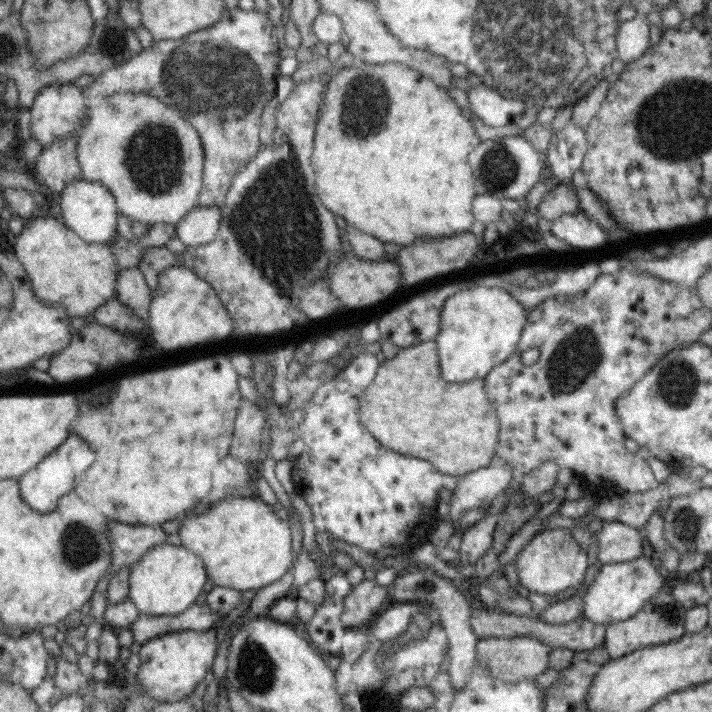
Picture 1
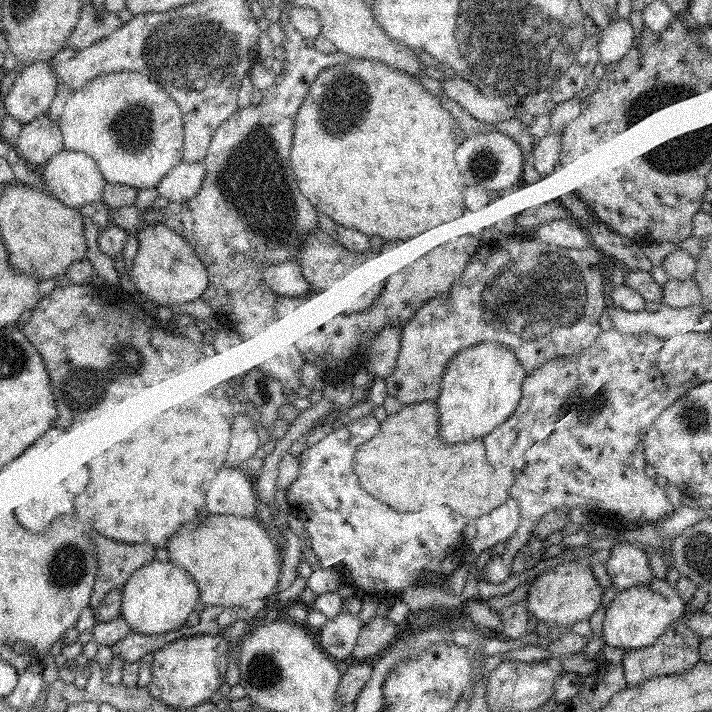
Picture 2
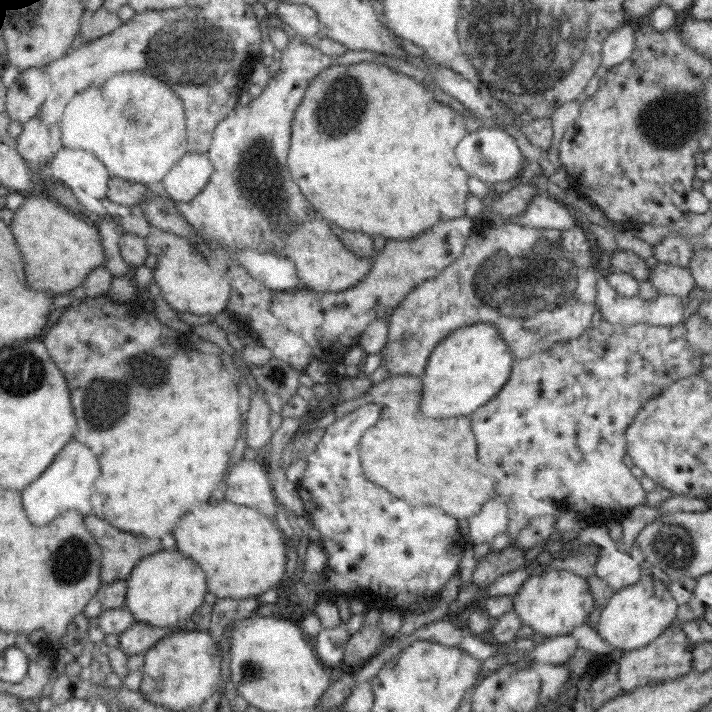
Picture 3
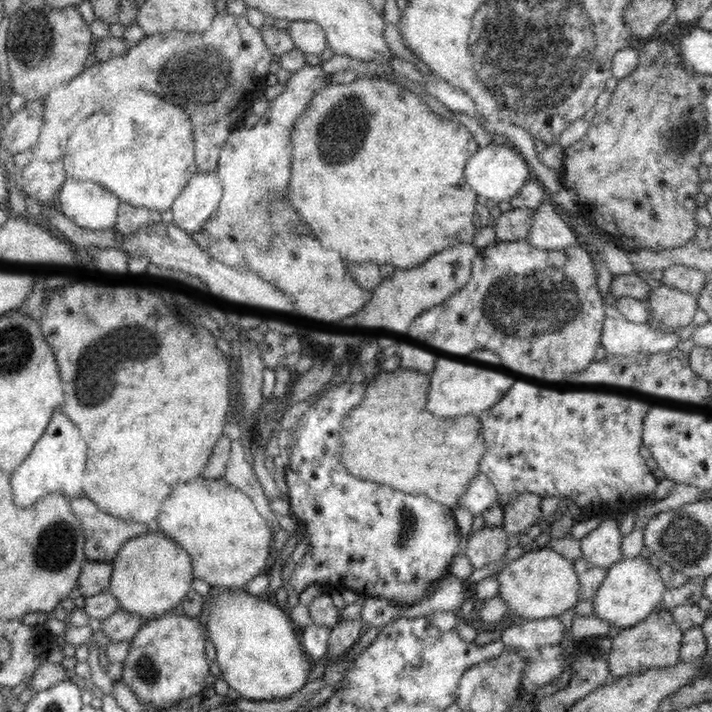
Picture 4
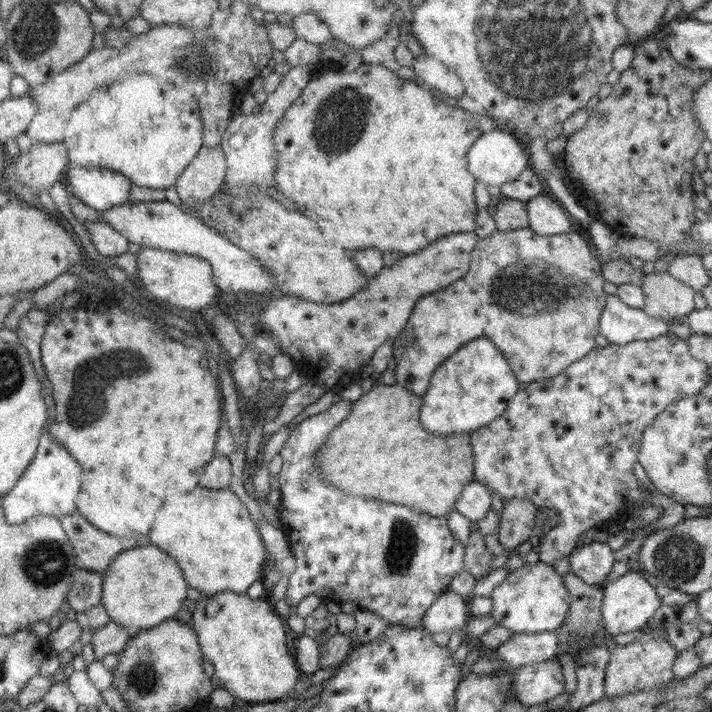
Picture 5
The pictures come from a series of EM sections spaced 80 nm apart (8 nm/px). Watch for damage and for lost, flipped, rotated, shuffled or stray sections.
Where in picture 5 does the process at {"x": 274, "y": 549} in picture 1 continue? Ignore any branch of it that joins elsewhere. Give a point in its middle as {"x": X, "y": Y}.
{"x": 210, "y": 533}

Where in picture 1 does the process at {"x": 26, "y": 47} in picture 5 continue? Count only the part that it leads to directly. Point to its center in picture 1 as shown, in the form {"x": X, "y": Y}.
{"x": 57, "y": 28}

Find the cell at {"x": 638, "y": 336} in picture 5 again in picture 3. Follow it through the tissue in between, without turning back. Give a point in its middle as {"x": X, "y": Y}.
{"x": 667, "y": 311}

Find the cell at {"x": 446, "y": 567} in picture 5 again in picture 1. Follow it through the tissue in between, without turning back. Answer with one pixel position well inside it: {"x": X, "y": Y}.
{"x": 360, "y": 492}

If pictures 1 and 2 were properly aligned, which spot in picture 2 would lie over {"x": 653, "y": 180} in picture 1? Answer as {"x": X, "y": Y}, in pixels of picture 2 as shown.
{"x": 647, "y": 190}

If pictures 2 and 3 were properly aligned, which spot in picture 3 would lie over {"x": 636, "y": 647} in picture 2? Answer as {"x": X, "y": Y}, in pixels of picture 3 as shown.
{"x": 632, "y": 648}

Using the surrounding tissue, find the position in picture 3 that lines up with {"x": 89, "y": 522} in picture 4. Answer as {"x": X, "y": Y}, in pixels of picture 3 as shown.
{"x": 97, "y": 542}

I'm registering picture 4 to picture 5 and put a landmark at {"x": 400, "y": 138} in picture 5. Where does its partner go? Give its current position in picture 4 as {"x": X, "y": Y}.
{"x": 397, "y": 151}

